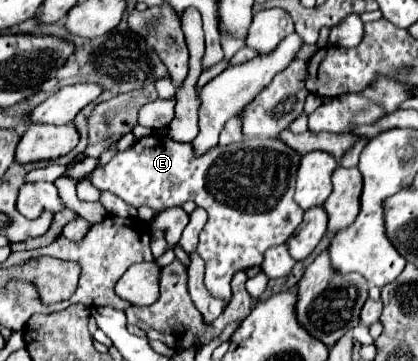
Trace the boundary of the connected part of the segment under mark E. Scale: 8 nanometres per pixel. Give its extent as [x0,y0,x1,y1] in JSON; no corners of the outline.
[91,134,303,298]

